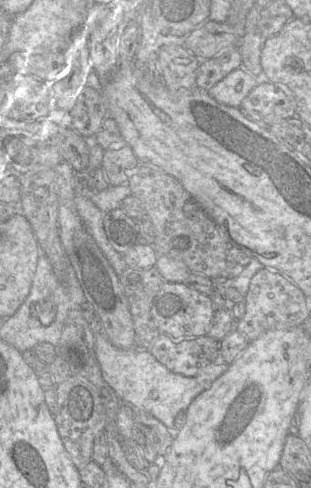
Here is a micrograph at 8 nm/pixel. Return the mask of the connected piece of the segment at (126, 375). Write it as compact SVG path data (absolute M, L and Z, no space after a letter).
M104 333L95 335L94 350L103 379L122 403L154 416L167 427L173 439L179 431L174 425L177 414L186 411L191 402L207 390L229 367L226 363L212 363L204 367L197 375L186 377L169 371L150 351L117 348Z

